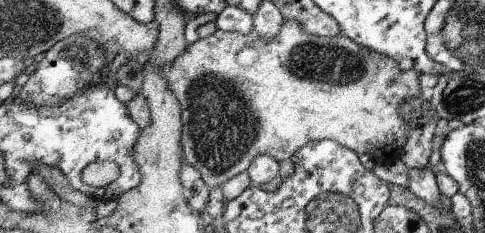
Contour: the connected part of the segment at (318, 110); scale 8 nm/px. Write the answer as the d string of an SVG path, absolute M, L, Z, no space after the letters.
M284 20L285 24L281 27L281 32L269 42L261 40L260 34L253 29L249 34L239 34L239 32L223 32L216 30L215 34L202 38L190 44L186 50L171 62L171 64L163 64L159 68L161 76L167 80L171 92L175 94L175 98L179 100L183 117L183 132L182 132L182 155L193 168L199 170L199 174L203 177L203 182L207 186L217 188L222 186L233 176L240 172L247 172L251 160L255 160L255 156L259 154L267 154L275 160L289 160L299 148L303 148L307 143L316 142L319 140L335 140L341 146L350 148L356 152L358 156L361 154L369 154L375 163L393 163L402 156L403 147L407 142L407 134L411 124L407 120L403 120L399 106L401 102L407 98L417 98L421 96L424 90L419 84L419 74L413 69L403 70L395 60L379 54L379 52L371 51L364 46L359 46L355 40L341 34L336 37L320 37L317 35L307 34L303 32L301 24L295 20Z

